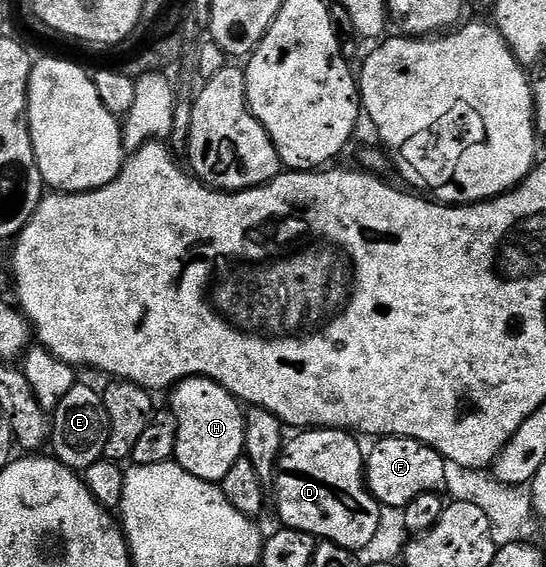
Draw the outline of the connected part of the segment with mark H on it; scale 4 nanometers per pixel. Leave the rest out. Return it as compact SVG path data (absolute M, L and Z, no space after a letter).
M185 377L173 386L170 395L168 409L174 414L178 432L173 460L200 479L222 482L232 463L244 456L246 414L243 406L220 383L207 377Z

